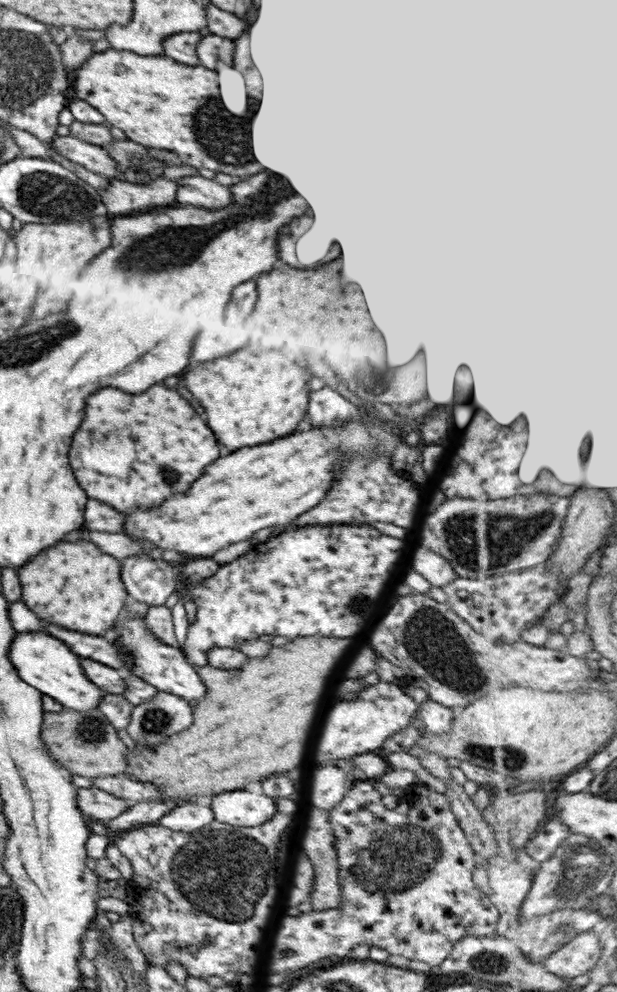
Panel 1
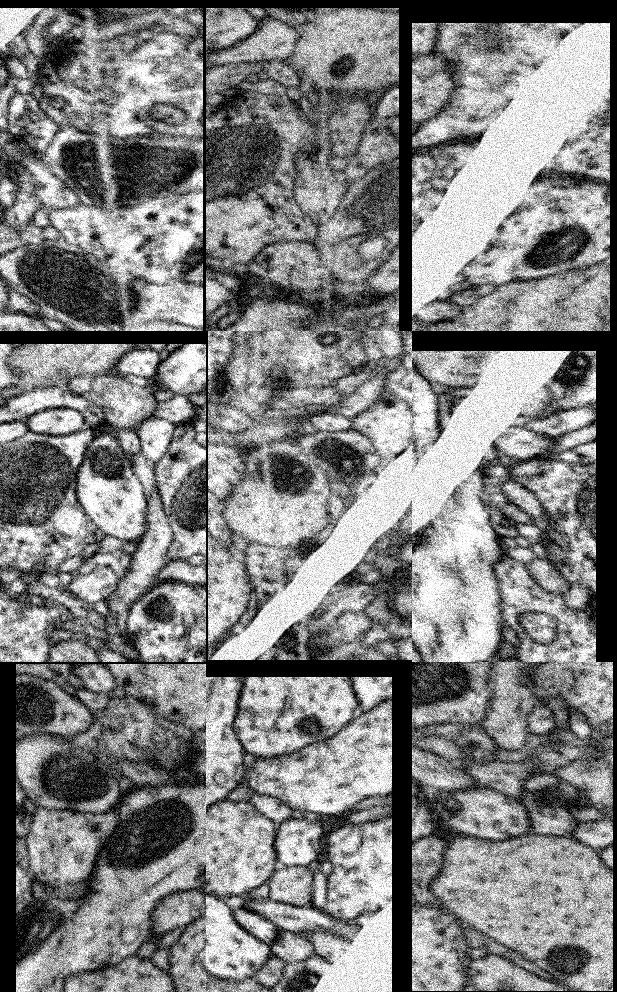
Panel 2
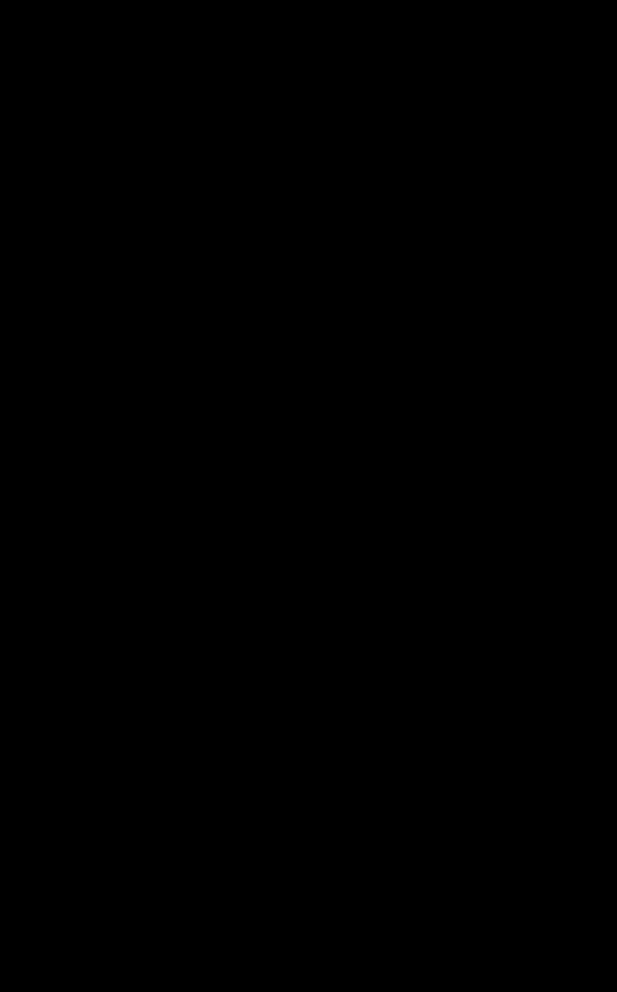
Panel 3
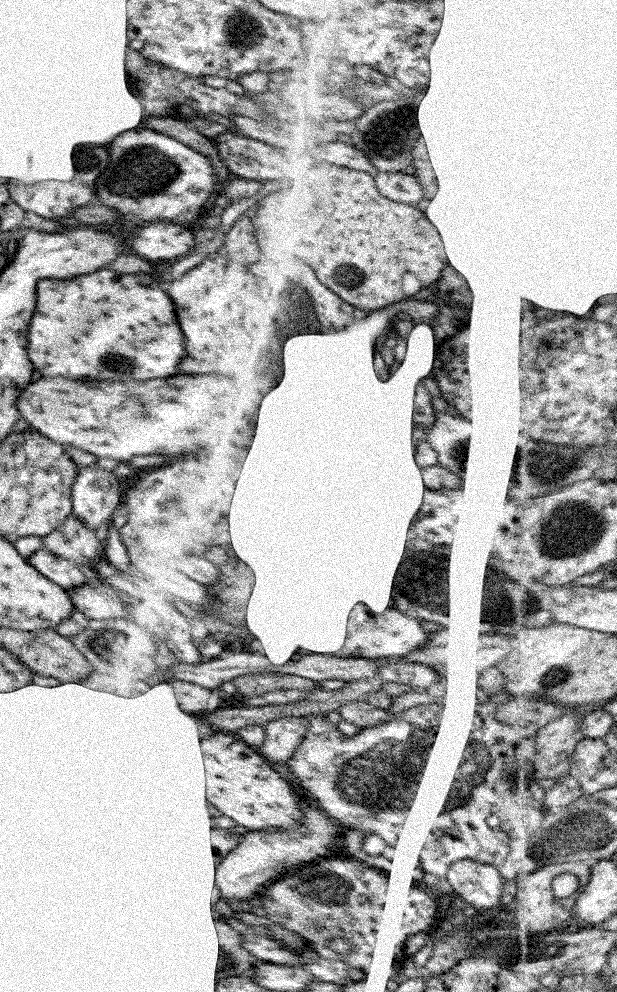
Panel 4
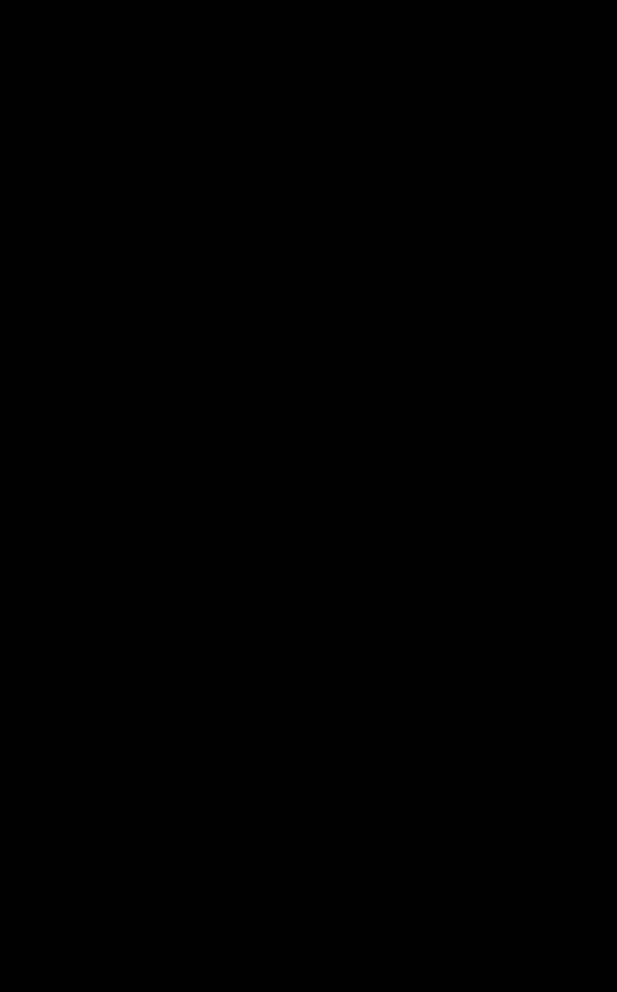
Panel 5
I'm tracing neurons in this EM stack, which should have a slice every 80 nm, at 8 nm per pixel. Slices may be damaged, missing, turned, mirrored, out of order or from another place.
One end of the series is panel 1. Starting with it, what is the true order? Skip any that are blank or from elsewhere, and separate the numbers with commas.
1, 2, 4

